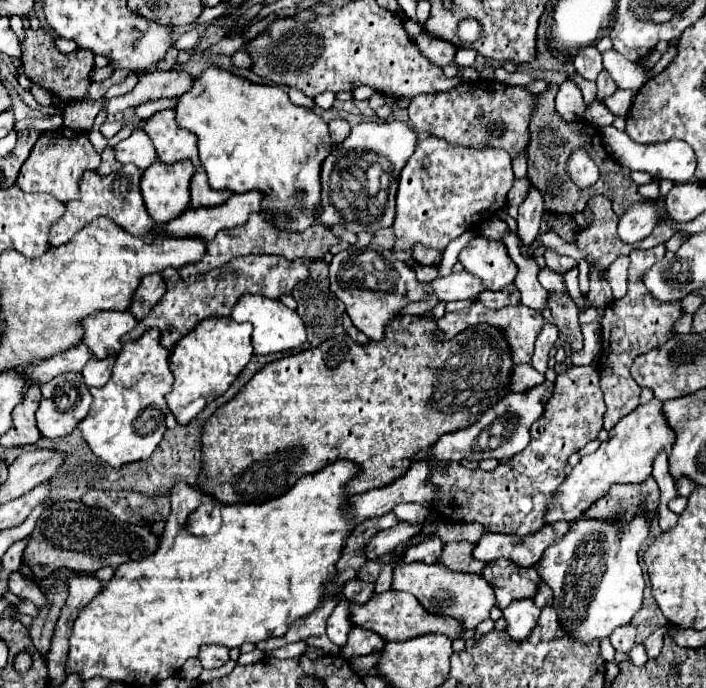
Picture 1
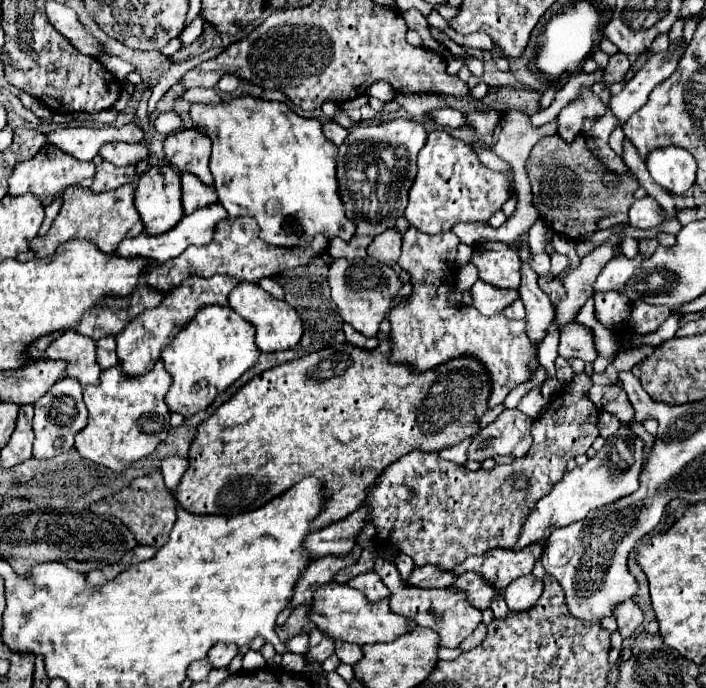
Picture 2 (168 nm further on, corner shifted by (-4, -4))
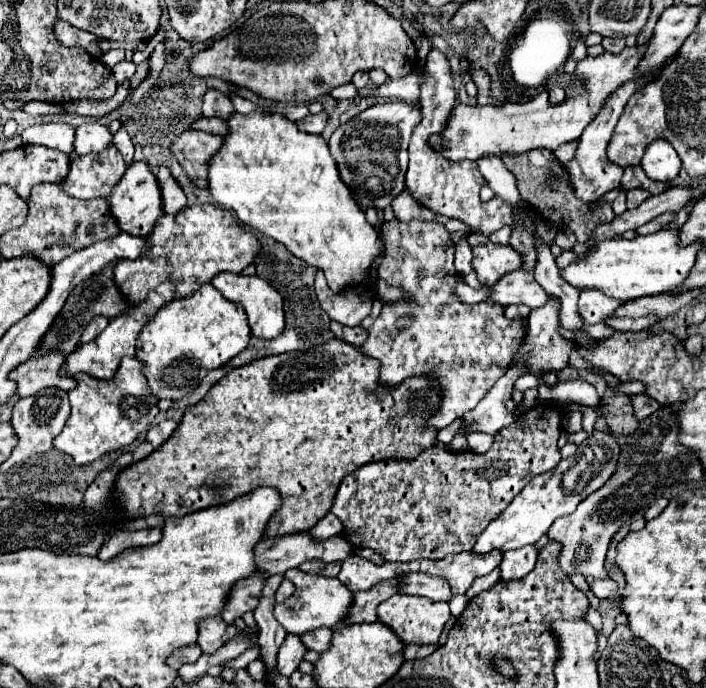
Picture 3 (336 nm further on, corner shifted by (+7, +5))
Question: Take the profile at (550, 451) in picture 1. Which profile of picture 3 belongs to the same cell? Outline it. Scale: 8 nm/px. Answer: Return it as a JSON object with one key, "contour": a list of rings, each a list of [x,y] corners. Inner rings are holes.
{"contour":[[[539,403],[513,425],[501,429],[487,453],[461,451],[451,453],[443,445],[435,445],[417,457],[417,461],[379,461],[363,465],[357,473],[345,477],[335,495],[331,513],[343,523],[341,535],[355,547],[369,547],[385,561],[443,559],[447,555],[471,551],[479,533],[497,519],[509,501],[535,477],[553,469],[559,461],[557,439],[563,429],[563,411],[547,403]]]}

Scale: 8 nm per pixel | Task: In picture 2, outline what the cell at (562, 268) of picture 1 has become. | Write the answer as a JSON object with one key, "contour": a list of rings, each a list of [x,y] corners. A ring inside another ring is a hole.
{"contour":[[[548,274],[548,276],[540,278],[540,288],[548,294],[548,298],[550,298],[550,302],[552,302],[552,308],[556,308],[556,302],[564,296],[564,286],[562,286],[562,282],[560,282],[556,276]]]}

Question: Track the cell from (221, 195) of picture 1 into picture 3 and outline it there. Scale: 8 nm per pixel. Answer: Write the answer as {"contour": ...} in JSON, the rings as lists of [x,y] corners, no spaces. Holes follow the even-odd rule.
{"contour":[[[157,167],[157,169],[155,169],[155,177],[157,177],[159,189],[161,189],[163,211],[165,211],[165,213],[179,213],[179,211],[187,205],[187,199],[185,199],[183,189],[181,189],[179,183],[171,177],[171,173],[169,173],[167,167]]]}

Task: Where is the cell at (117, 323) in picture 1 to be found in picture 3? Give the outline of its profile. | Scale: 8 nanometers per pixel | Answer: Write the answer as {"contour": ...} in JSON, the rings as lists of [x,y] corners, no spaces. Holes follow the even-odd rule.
{"contour":[[[47,353],[41,359],[31,357],[29,361],[15,367],[15,371],[9,373],[9,379],[17,383],[17,395],[29,397],[43,387],[57,387],[63,391],[73,389],[75,379],[63,379],[59,377],[59,367],[63,365],[65,355],[61,353]]]}

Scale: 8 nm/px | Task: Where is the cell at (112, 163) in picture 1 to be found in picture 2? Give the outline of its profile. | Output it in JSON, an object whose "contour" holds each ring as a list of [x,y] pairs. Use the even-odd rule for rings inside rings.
{"contour":[[[102,162],[100,166],[96,166],[96,176],[94,176],[94,184],[90,186],[92,192],[100,194],[100,192],[108,192],[108,190],[116,190],[122,184],[130,184],[136,178],[136,168],[134,166],[112,166],[110,162]]]}

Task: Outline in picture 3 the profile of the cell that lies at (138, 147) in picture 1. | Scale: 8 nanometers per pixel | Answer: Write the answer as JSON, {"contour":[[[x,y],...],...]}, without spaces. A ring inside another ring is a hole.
{"contour":[[[85,123],[75,129],[75,141],[73,141],[73,151],[77,155],[87,155],[87,153],[101,153],[105,145],[113,141],[113,135],[109,133],[107,127],[99,123]]]}

